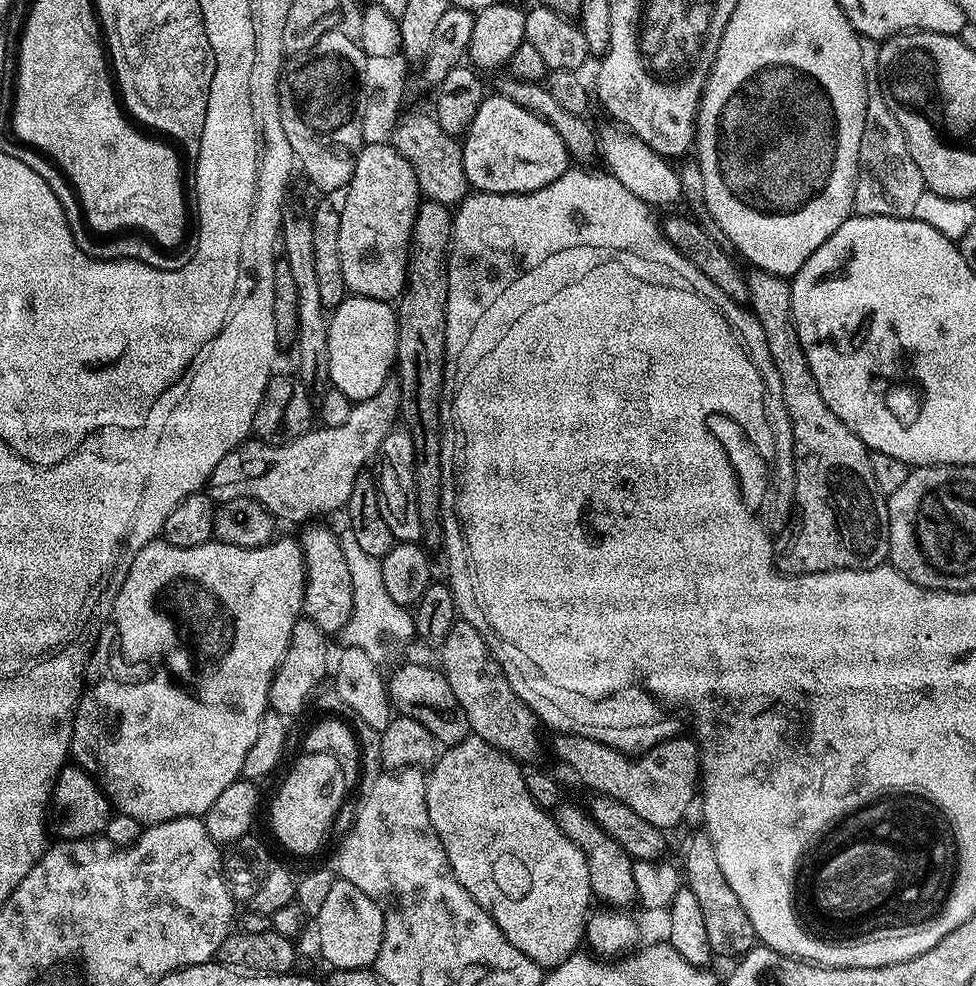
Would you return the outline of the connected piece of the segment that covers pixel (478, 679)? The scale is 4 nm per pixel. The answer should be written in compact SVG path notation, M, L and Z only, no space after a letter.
M457 619L450 626L450 634L440 643L438 649L440 662L438 668L443 672L458 706L465 712L471 735L485 740L500 752L507 752L517 761L525 762L536 752L536 728L538 721L522 700L514 694L510 682L506 682L506 674L502 674L500 660L493 649L488 647L470 622Z

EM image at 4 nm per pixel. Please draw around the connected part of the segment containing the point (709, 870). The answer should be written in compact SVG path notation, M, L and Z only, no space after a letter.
M699 830L688 840L684 848L684 864L682 876L686 886L694 890L694 899L702 909L702 919L706 925L706 934L710 937L710 946L717 957L736 956L742 958L750 949L757 947L756 931L750 923L750 917L738 902L738 894L726 882L726 874L722 874L722 865L718 862L718 854L714 850L714 842L707 831Z

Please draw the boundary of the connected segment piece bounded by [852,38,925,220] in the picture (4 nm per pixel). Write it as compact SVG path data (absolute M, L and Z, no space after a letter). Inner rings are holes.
M864 38L861 39L860 45L862 46L862 74L866 82L866 118L862 130L862 142L858 150L858 174L856 175L852 206L862 216L889 216L890 218L907 220L912 218L914 206L917 205L918 198L925 190L922 170L918 170L918 162L914 162L914 158L910 158L910 150L902 126L898 122L898 118L894 118L890 106L886 106L886 98L878 74L880 44L877 41Z

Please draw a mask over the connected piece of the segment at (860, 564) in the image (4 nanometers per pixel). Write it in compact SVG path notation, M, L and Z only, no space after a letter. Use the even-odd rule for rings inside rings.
M756 270L748 276L748 289L750 290L750 298L747 305L750 307L752 315L756 317L756 320L762 326L762 334L766 334L766 346L770 350L770 358L774 362L774 370L778 370L780 381L782 382L784 409L788 415L790 426L793 428L793 454L796 461L794 520L796 516L796 520L800 525L793 530L792 537L789 538L788 545L784 548L784 553L781 556L779 553L775 557L774 563L777 569L786 576L805 576L815 572L837 572L843 568L849 568L850 570L879 568L888 560L888 502L882 494L882 490L878 490L878 486L874 482L874 473L870 471L870 458L868 457L870 450L860 441L858 434L854 434L854 430L850 430L850 426L846 426L846 422L842 422L842 418L838 418L838 414L834 414L834 410L830 410L830 406L826 406L826 398L822 398L822 393L818 390L818 382L814 382L814 374L810 374L810 362L806 362L806 354L802 350L802 342L798 338L798 330L792 321L791 283L783 276L775 276L769 272Z

